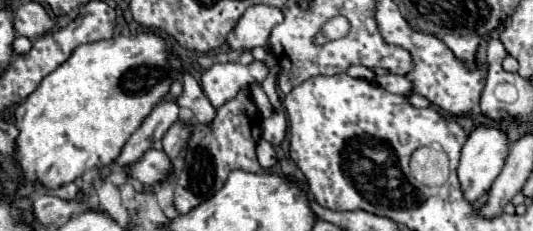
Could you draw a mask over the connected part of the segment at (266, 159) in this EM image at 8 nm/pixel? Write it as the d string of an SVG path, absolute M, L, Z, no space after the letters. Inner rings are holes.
M265 139L259 141L257 159L259 159L263 169L273 169L273 165L277 163L277 155L275 155L275 149L273 149L273 145L269 141L265 141Z

